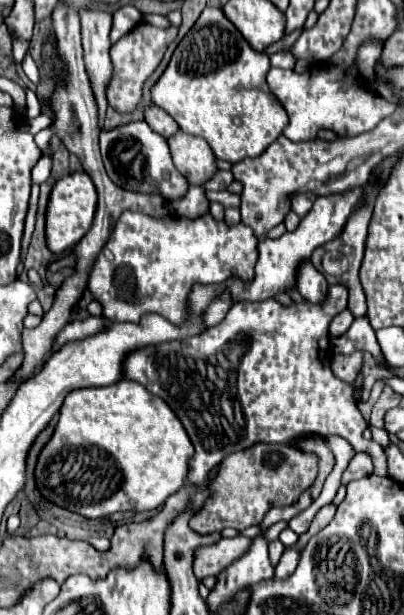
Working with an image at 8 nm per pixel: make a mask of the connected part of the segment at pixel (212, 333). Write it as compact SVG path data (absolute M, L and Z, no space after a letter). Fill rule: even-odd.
M331 286L329 290L329 296L327 296L327 302L323 302L321 306L315 306L311 302L297 302L293 306L283 306L279 304L277 300L267 300L267 302L241 302L241 304L235 304L227 316L223 318L223 322L219 326L213 326L209 330L205 330L203 334L195 336L195 338L187 338L187 340L181 340L181 342L165 342L165 344L157 344L157 346L147 346L147 348L141 348L141 350L135 350L133 354L129 354L127 362L125 362L125 378L129 380L135 380L139 384L143 384L149 392L153 392L155 396L161 396L169 406L171 410L177 414L177 418L183 422L193 446L195 446L195 458L189 462L191 466L191 476L189 476L189 482L197 484L197 492L199 490L205 490L207 484L207 472L217 464L221 462L225 456L233 454L233 452L239 452L239 450L245 450L257 442L287 442L289 438L295 438L299 436L301 432L305 434L339 434L343 436L345 440L349 440L353 444L353 448L357 452L369 452L371 458L373 458L373 464L375 464L375 474L379 476L387 476L387 458L385 458L385 452L383 448L373 442L373 440L365 440L363 438L363 430L367 428L367 422L365 418L361 416L359 408L357 408L357 400L355 400L355 388L343 380L339 380L333 372L331 372L331 350L329 350L329 324L333 320L333 316L341 310L347 308L347 288L345 286Z

